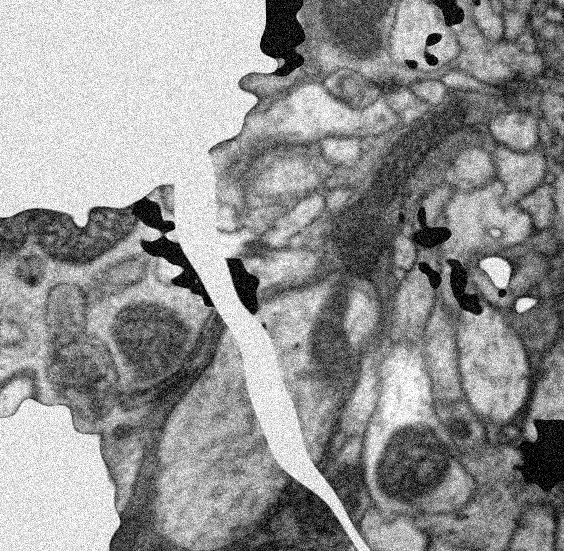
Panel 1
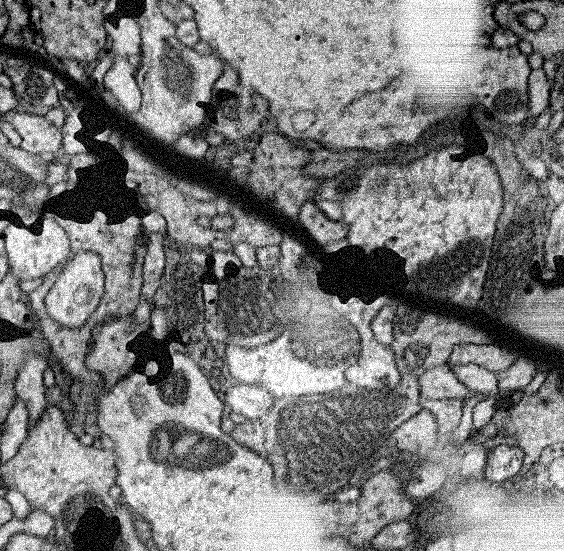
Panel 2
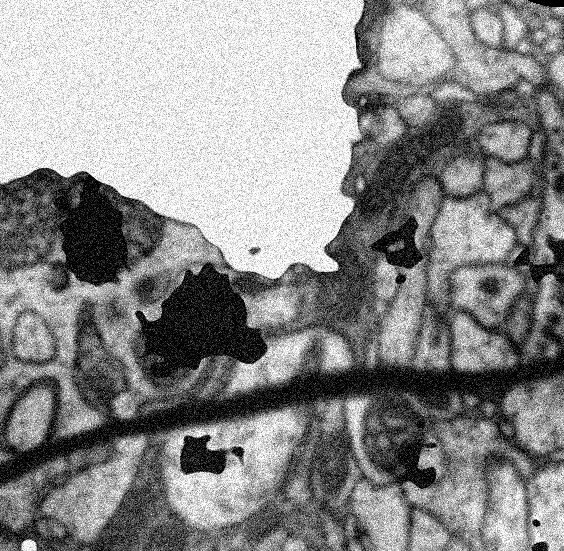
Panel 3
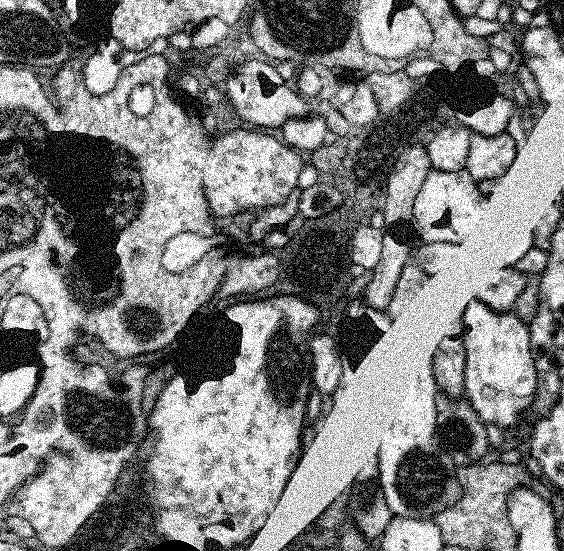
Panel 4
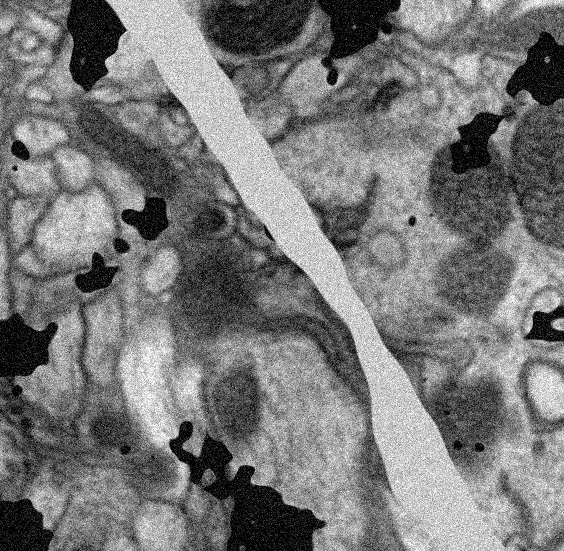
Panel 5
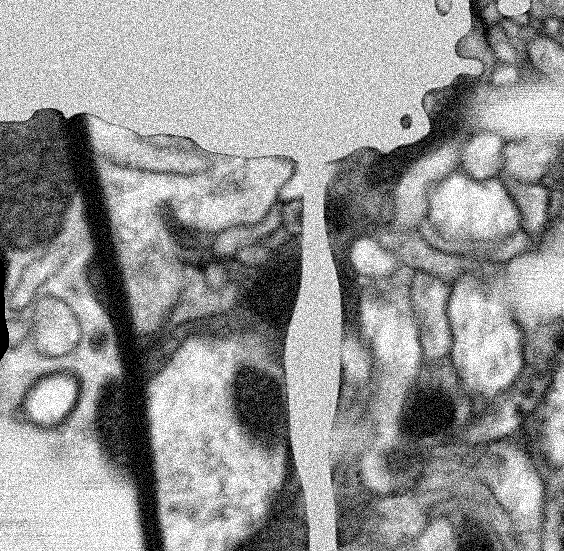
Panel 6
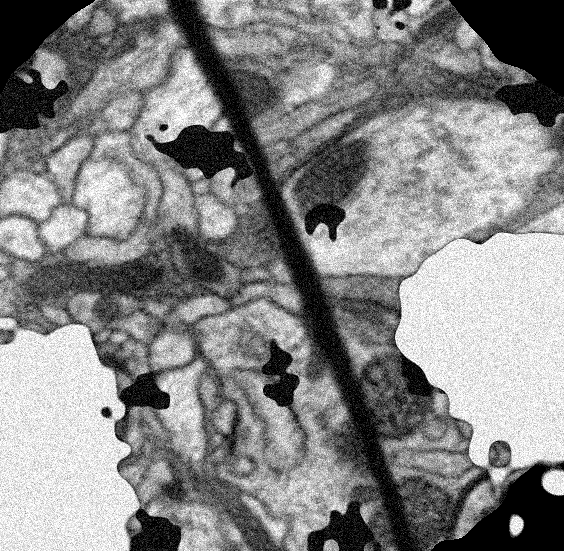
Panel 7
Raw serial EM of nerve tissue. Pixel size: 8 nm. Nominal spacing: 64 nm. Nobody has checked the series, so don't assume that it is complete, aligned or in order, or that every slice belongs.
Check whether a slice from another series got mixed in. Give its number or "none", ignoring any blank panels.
2

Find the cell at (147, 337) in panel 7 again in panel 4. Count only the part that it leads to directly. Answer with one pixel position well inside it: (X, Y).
(364, 109)

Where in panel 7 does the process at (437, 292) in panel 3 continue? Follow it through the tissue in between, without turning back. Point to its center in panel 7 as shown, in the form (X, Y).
(115, 203)

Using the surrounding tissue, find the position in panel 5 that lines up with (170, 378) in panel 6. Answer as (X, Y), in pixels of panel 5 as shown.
(326, 382)

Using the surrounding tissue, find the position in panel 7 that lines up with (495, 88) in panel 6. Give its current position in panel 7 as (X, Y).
(11, 266)

